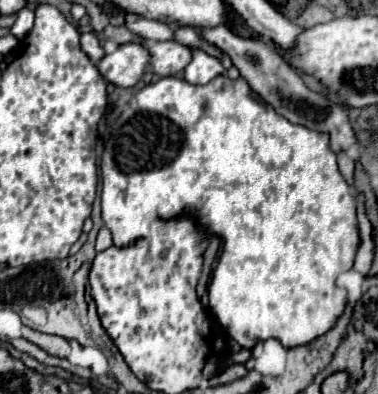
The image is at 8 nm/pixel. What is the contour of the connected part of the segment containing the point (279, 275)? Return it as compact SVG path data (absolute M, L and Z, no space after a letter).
M220 74L212 82L204 86L188 84L180 78L168 76L160 78L152 84L146 84L138 94L136 102L128 106L118 120L110 128L110 138L104 144L104 152L100 158L100 170L102 170L102 220L106 228L112 232L112 244L118 248L126 248L134 244L138 238L148 238L150 224L154 220L174 220L180 216L188 216L196 220L200 226L208 230L208 234L218 236L222 240L222 254L218 260L218 266L210 272L210 284L208 284L208 298L210 298L210 314L214 314L214 320L222 330L234 338L242 348L252 348L260 340L278 338L282 340L284 348L294 348L312 342L314 338L326 334L336 320L340 318L344 306L346 306L346 290L336 286L338 274L346 272L354 264L356 248L360 242L358 236L358 220L356 220L356 202L352 196L352 188L346 184L344 176L338 170L336 154L328 146L326 134L318 134L314 130L308 130L306 126L298 126L282 118L274 112L274 108L266 102L262 102L248 82L244 78L230 80L228 76Z

